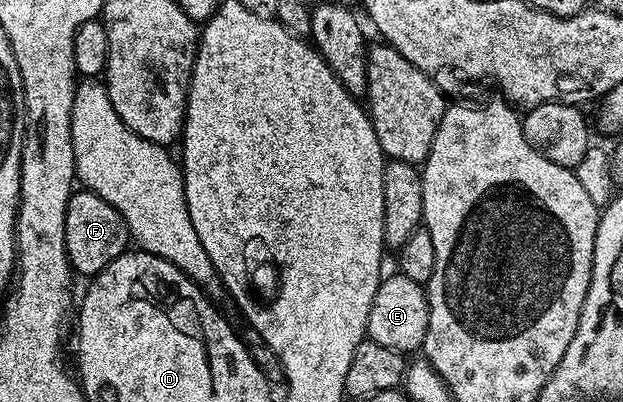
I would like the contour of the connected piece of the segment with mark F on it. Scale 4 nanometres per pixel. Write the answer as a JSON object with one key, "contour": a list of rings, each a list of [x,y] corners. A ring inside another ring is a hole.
{"contour":[[[79,189],[72,194],[65,213],[65,245],[67,260],[72,268],[86,277],[94,277],[105,270],[116,257],[129,247],[129,232],[121,213],[97,193]]]}

